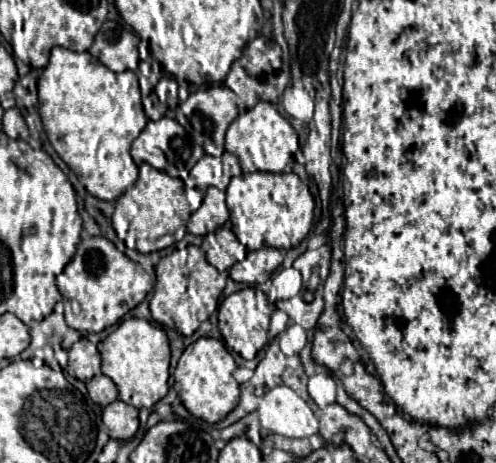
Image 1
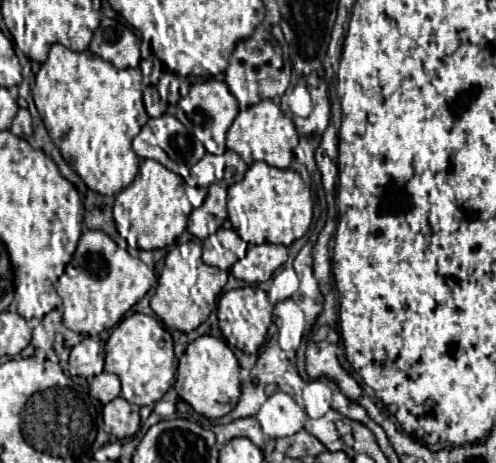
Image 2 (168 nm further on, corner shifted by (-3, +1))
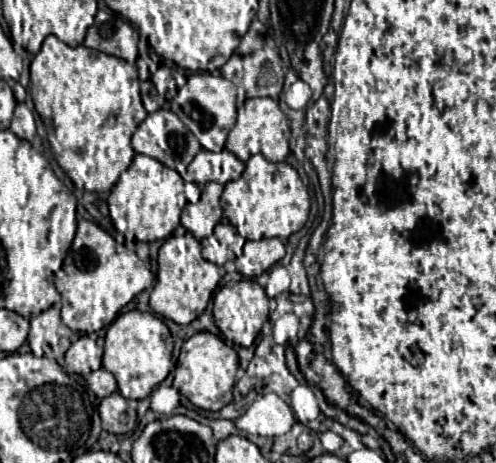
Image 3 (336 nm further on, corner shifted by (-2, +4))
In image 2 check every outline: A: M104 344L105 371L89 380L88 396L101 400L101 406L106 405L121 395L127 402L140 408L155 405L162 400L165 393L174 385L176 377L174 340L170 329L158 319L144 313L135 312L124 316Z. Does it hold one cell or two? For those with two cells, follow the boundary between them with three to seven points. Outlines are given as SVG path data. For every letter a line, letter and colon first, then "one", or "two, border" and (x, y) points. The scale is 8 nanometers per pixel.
A: two, border (103, 371), (114, 373), (118, 377), (120, 394)

